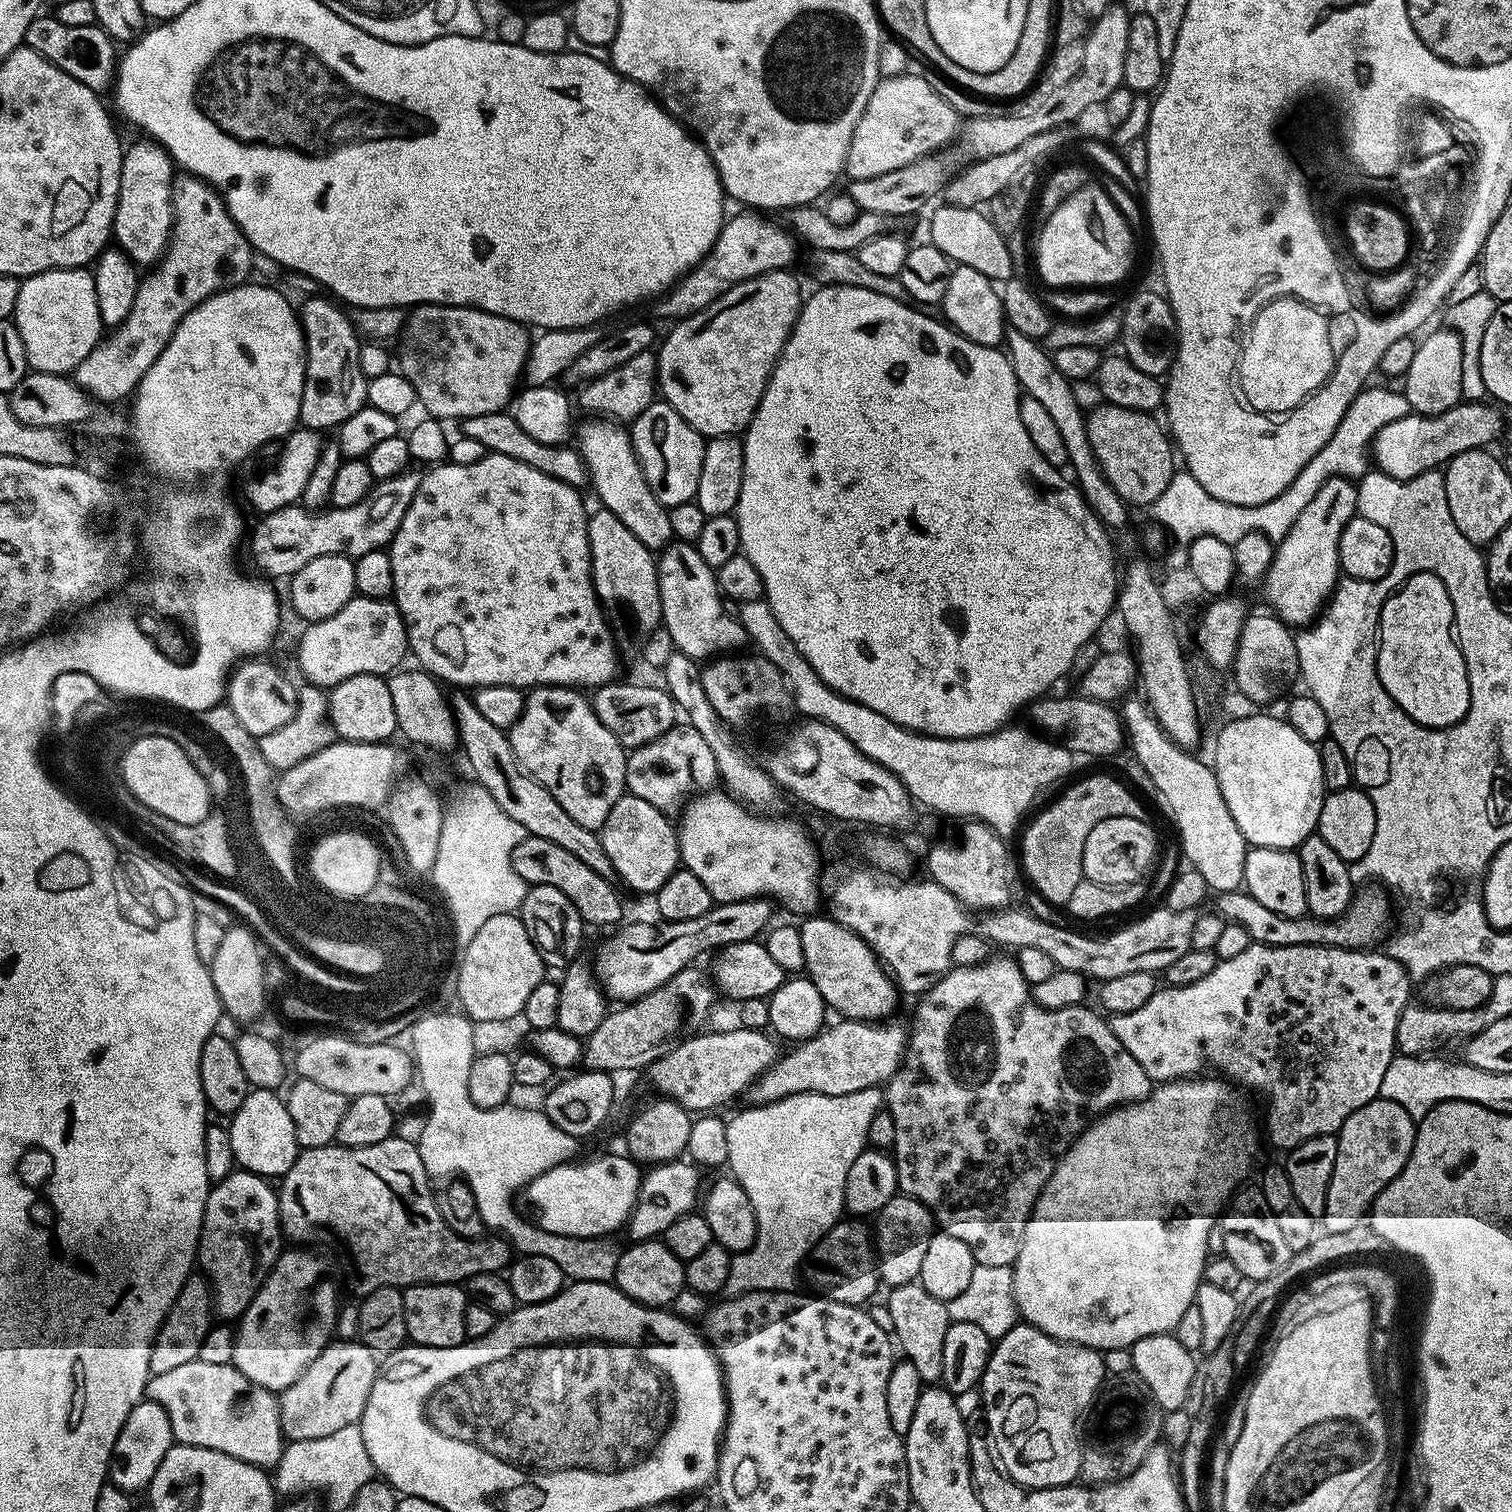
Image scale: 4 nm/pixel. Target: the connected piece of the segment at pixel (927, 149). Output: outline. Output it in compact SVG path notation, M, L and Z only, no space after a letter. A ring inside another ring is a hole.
M910 75L883 78L874 94L870 94L870 102L866 102L866 110L862 110L858 126L854 126L844 159L848 180L874 178L910 166L910 162L947 149L957 139L962 120L956 117L955 110L922 77Z

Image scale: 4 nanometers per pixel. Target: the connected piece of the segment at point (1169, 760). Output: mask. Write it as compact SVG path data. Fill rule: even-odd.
M1125 699L1122 721L1126 733L1127 747L1132 747L1131 755L1142 764L1156 787L1155 795L1168 807L1168 816L1176 823L1184 856L1193 869L1205 879L1213 893L1235 892L1244 882L1244 863L1250 847L1244 839L1238 822L1222 798L1218 778L1211 767L1208 768L1196 754L1179 748L1162 730L1154 714L1143 699Z

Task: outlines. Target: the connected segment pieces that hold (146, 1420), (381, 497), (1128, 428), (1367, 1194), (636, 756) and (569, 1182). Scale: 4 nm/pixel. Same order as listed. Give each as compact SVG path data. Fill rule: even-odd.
M143 1399L130 1412L130 1418L124 1423L122 1434L118 1434L118 1442L114 1444L112 1461L108 1467L111 1483L123 1492L135 1494L143 1493L152 1483L158 1466L162 1466L162 1458L172 1449L172 1426L166 1410L158 1406L158 1402Z
M405 470L399 476L391 476L388 480L379 481L368 493L368 496L362 498L362 502L354 502L354 506L346 506L345 508L328 506L323 510L309 510L303 506L293 506L261 515L257 519L260 521L257 522L256 529L253 532L251 529L250 539L247 541L248 548L252 551L252 564L261 572L257 573L264 578L272 578L268 576L290 578L295 572L302 570L302 566L306 566L306 562L314 562L314 558L319 556L338 554L355 558L362 554L387 549L398 526L402 526L402 518L420 485L421 473L412 471Z
M1107 402L1091 409L1086 416L1089 442L1096 455L1097 466L1128 506L1155 505L1162 490L1166 490L1172 481L1174 444L1156 418L1146 412L1126 410Z
M1381 1098L1371 1100L1366 1106L1354 1110L1350 1118L1340 1127L1336 1136L1338 1142L1338 1158L1334 1162L1334 1174L1330 1178L1330 1190L1326 1194L1326 1210L1322 1217L1324 1232L1342 1234L1342 1230L1354 1230L1361 1227L1360 1220L1369 1215L1372 1203L1377 1194L1399 1174L1412 1153L1412 1147L1416 1141L1417 1121L1412 1120L1410 1114L1398 1104L1398 1102L1386 1101Z
M673 726L669 732L662 734L654 742L641 748L631 749L627 753L625 789L631 795L642 798L642 802L650 802L650 806L654 806L659 812L665 814L679 813L691 797L711 792L718 784L714 753L710 750L709 744L702 739L702 734L698 734L698 730L694 730L690 726L680 727Z
M621 1154L621 1156L596 1156L593 1160L588 1160L585 1164L572 1164L576 1162L565 1162L557 1166L556 1168L551 1168L546 1170L540 1176L536 1176L533 1180L528 1181L526 1187L523 1189L522 1196L528 1199L528 1204L532 1207L532 1212L534 1215L535 1223L540 1225L546 1231L558 1232L561 1236L579 1236L581 1238L604 1238L612 1232L615 1228L623 1229L627 1225L633 1208L636 1206L636 1195L640 1189L640 1181L642 1179L642 1168L639 1163L636 1163L631 1156L627 1154Z

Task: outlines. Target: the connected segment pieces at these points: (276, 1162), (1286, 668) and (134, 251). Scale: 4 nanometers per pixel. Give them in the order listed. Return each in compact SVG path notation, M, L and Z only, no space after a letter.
M252 1088L242 1106L231 1113L232 1125L226 1128L237 1165L245 1172L265 1178L284 1177L298 1155L296 1127L288 1113L287 1103L276 1096L279 1095L271 1088Z
M1249 615L1245 619L1230 669L1230 675L1236 679L1235 687L1242 694L1248 695L1257 706L1272 704L1281 695L1284 684L1288 686L1293 683L1300 666L1293 629L1279 616L1267 615Z
M139 138L124 148L118 206L114 210L112 236L115 247L137 266L152 266L163 256L172 230L172 178L174 161L165 148L151 138Z

